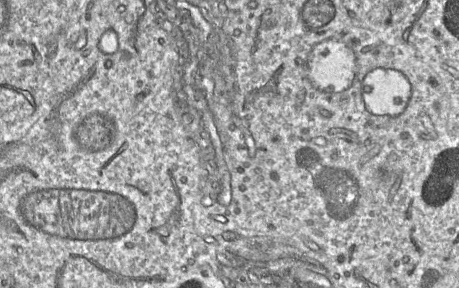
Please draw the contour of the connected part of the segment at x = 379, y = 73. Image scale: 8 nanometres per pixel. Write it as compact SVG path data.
M377 69L363 81L363 100L367 110L379 116L397 116L410 98L410 84L399 71Z

